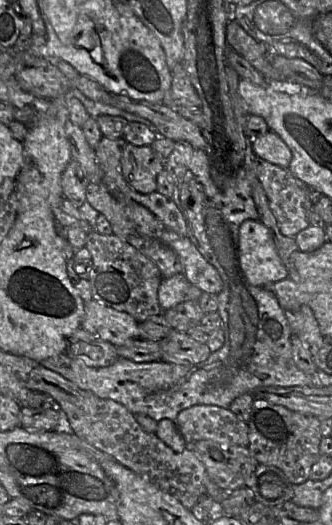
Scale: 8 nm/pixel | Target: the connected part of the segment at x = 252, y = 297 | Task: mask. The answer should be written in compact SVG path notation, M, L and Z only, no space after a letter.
M176 141L165 168L173 178L175 190L172 200L186 218L188 237L218 270L223 281L223 288L217 296L217 312L225 332L223 346L197 364L174 364L163 360L134 362L119 357L110 366L89 367L81 359L63 353L43 360L41 365L82 390L114 400L134 415L145 414L156 421L175 421L183 409L194 405L228 408L240 395L252 394L267 386L312 385L313 375L302 371L294 362L290 324L271 287L250 284L240 265L240 226L246 220L260 218L244 163L233 185L219 189L210 175L208 153L189 143Z

